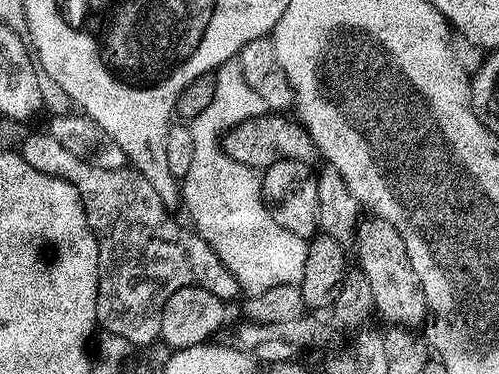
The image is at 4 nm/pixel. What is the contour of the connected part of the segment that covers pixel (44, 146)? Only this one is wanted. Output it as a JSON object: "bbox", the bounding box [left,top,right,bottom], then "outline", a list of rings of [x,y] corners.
{"bbox":[20,130,240,346],"outline":[[[37,130],[31,131],[30,137],[25,140],[20,149],[20,155],[24,158],[24,162],[28,162],[28,166],[32,166],[32,170],[40,170],[40,174],[48,174],[55,176],[61,180],[67,180],[68,183],[74,184],[76,190],[80,194],[80,202],[84,206],[84,214],[88,218],[88,226],[92,230],[92,234],[98,243],[98,297],[96,298],[96,318],[98,319],[97,327],[103,333],[111,332],[120,338],[128,338],[128,342],[145,346],[153,340],[157,341],[160,337],[160,318],[164,310],[164,302],[168,302],[168,298],[172,298],[172,294],[176,294],[176,290],[181,288],[203,288],[208,290],[208,294],[216,294],[216,298],[233,302],[237,296],[240,296],[238,280],[228,270],[228,266],[224,266],[224,262],[220,262],[218,255],[212,250],[212,246],[208,246],[206,237],[198,235],[197,232],[191,230],[185,223],[177,224],[173,220],[171,209],[164,206],[164,202],[160,202],[159,196],[156,194],[156,189],[148,182],[148,178],[144,178],[144,174],[134,171],[129,166],[122,167],[116,170],[104,170],[98,166],[92,166],[84,160],[84,158],[76,158],[76,154],[64,150],[64,146],[60,146],[60,142],[56,142],[56,138],[50,136],[49,131]]]}

